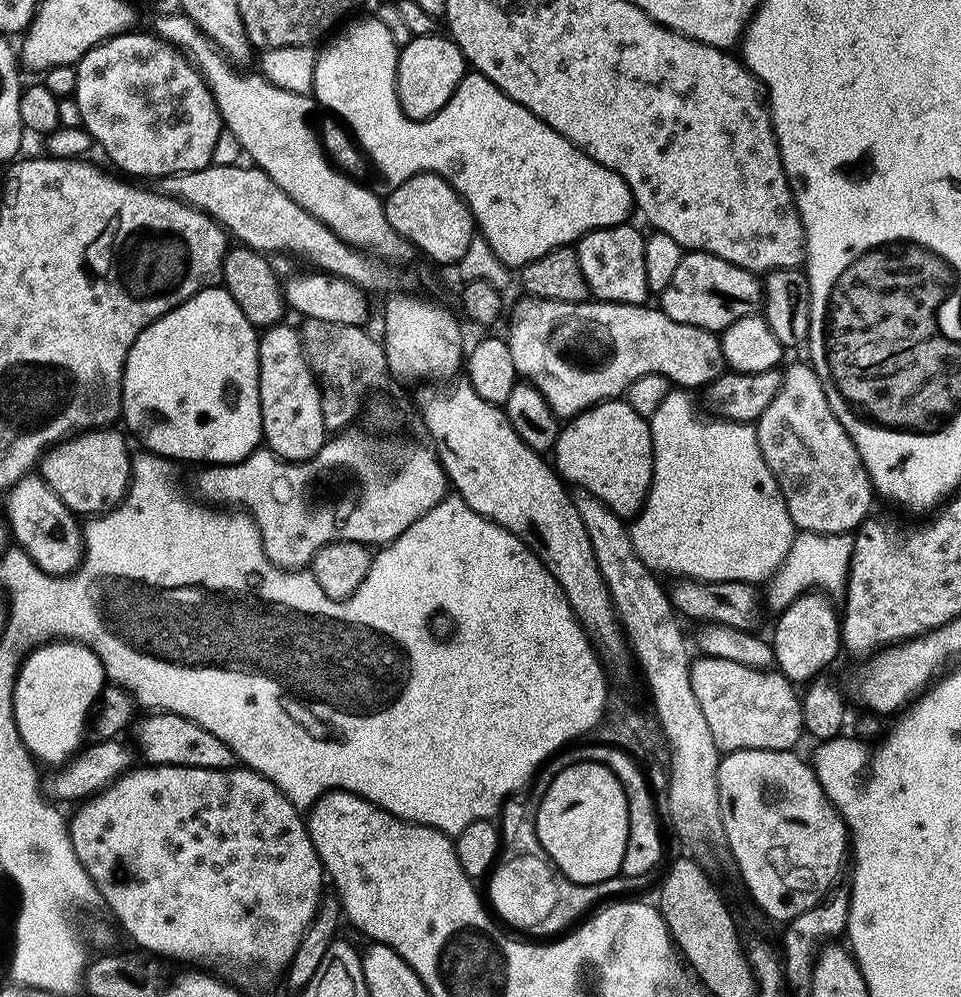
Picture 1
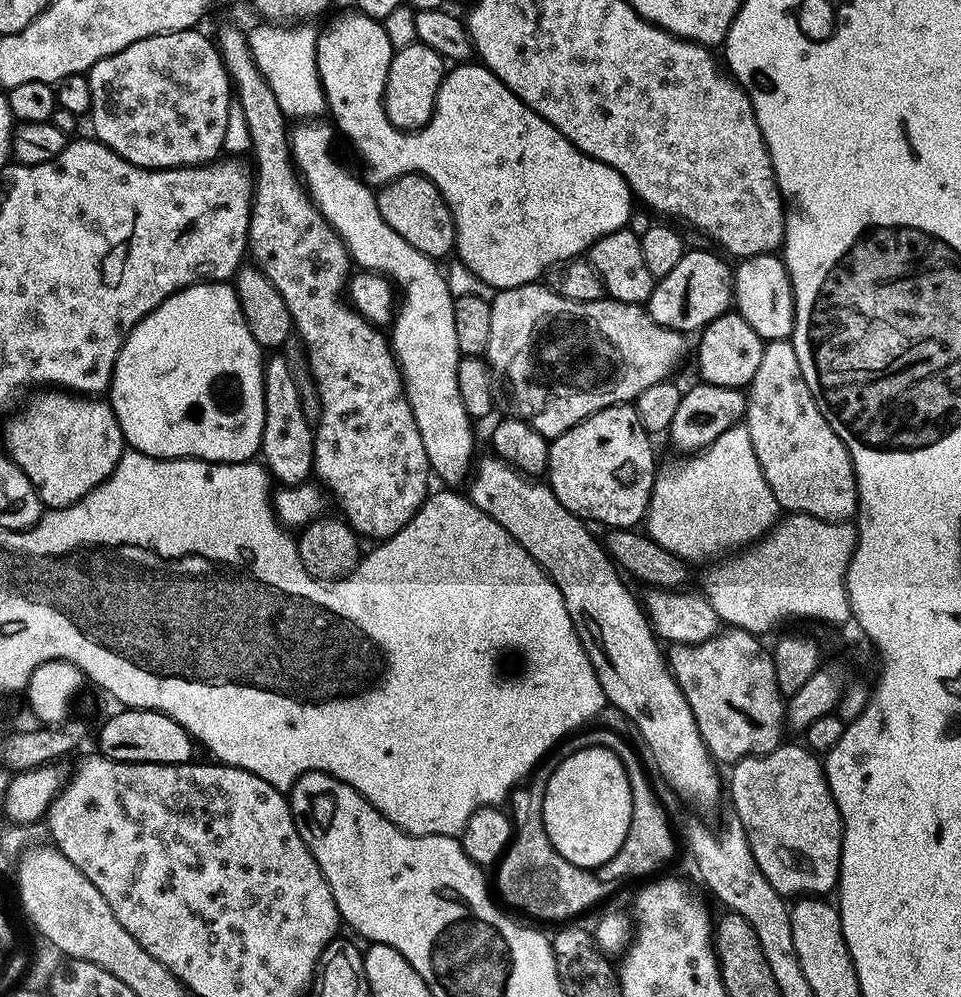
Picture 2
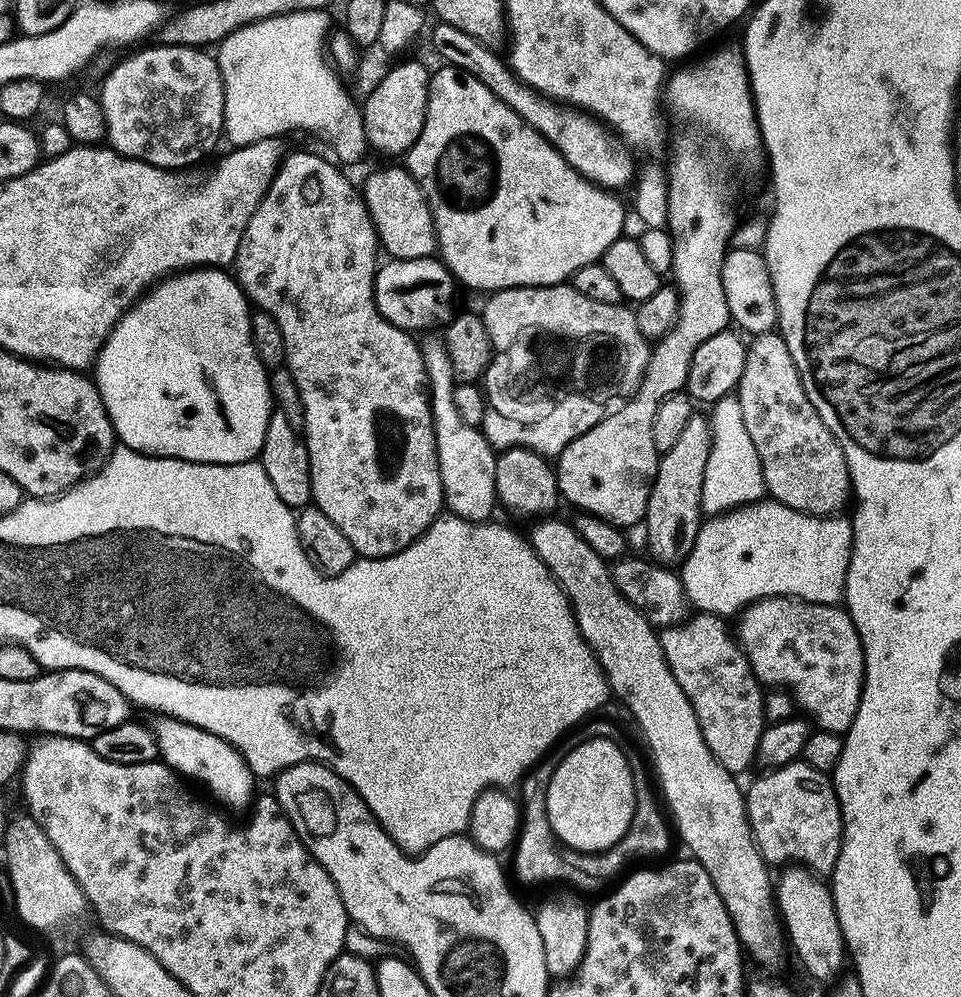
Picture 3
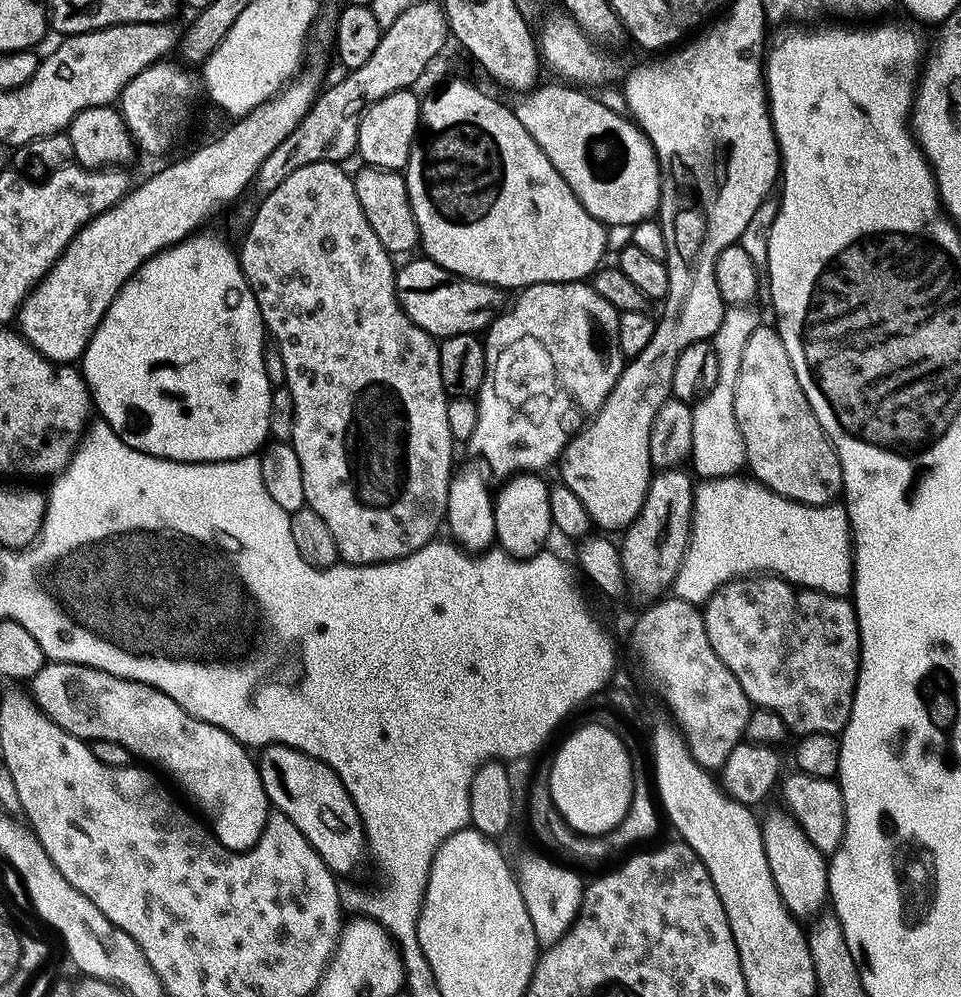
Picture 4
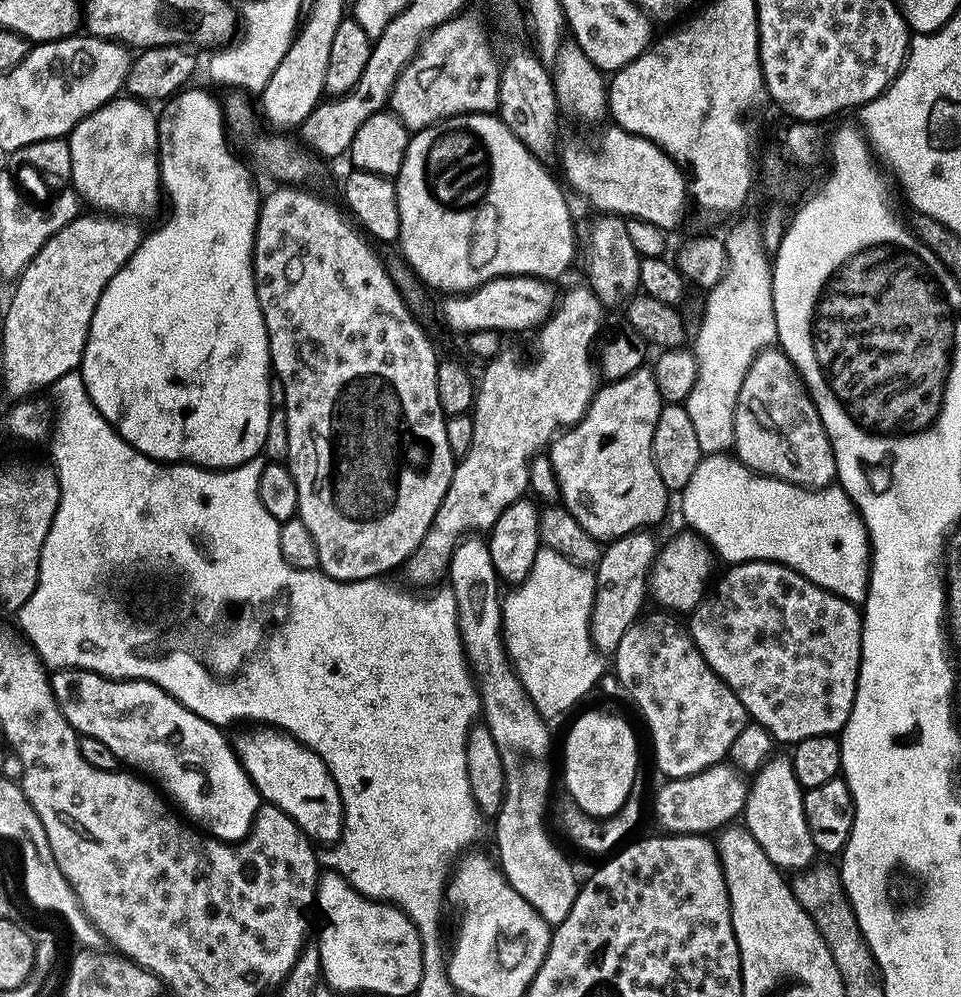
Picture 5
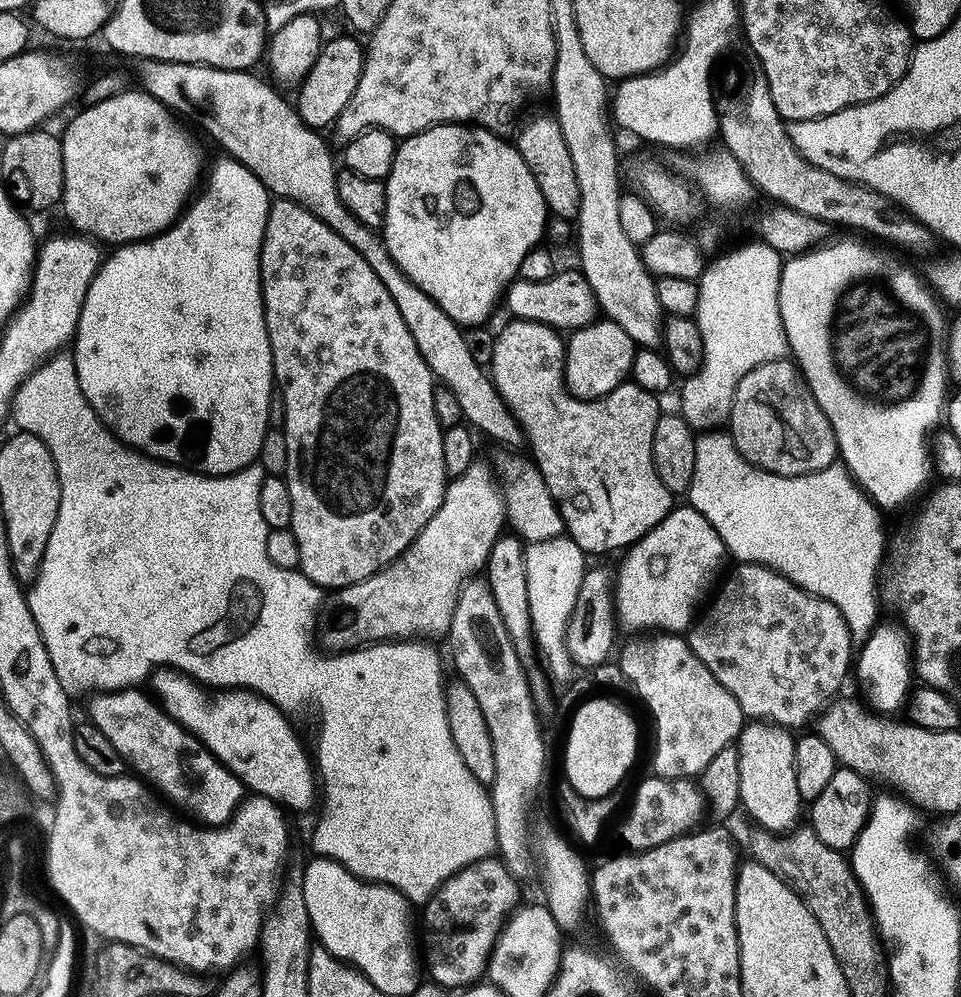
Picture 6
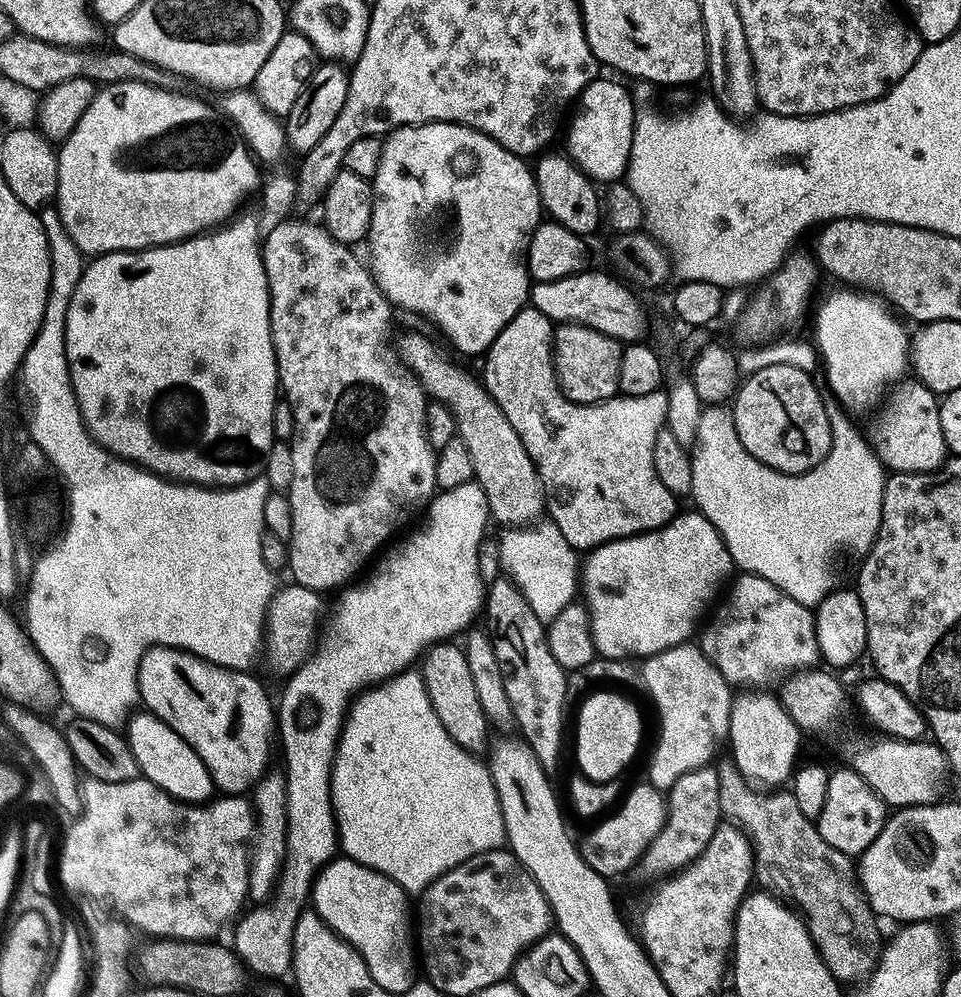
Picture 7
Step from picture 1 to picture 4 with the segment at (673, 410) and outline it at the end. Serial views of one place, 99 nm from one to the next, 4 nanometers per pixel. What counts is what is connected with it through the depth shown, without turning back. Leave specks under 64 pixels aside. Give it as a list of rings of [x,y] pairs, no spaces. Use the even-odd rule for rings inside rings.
[[[732,306],[725,311],[722,324],[718,326],[716,335],[710,341],[713,353],[723,358],[720,361],[720,376],[711,390],[695,401],[692,409],[694,442],[690,464],[696,468],[704,468],[703,475],[709,480],[735,476],[746,464],[742,434],[734,418],[734,386],[738,378],[738,370],[742,366],[742,350],[746,350],[746,338],[750,338],[750,334],[754,334],[758,326],[758,320],[752,310],[748,306]]]

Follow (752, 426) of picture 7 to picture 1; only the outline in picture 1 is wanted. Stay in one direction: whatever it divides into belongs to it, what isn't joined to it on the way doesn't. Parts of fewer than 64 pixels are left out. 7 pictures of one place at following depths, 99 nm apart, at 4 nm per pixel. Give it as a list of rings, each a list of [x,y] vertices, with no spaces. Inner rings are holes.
[[[803,363],[783,369],[780,389],[754,424],[758,446],[799,531],[852,534],[869,519],[874,501],[872,479],[850,434],[834,418],[818,374],[811,363]]]

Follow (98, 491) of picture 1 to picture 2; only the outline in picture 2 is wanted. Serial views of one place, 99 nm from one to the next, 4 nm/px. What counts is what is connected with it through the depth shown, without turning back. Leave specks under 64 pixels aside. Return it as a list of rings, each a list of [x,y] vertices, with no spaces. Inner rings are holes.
[[[67,390],[37,392],[40,393],[30,397],[24,409],[19,409],[20,416],[13,415],[13,420],[4,428],[4,444],[8,447],[6,455],[18,465],[22,474],[26,474],[26,478],[30,478],[30,482],[40,494],[40,503],[45,509],[69,508],[106,480],[124,457],[126,445],[122,426],[118,426],[118,418],[111,403],[104,401],[103,404],[103,399],[89,398]]]

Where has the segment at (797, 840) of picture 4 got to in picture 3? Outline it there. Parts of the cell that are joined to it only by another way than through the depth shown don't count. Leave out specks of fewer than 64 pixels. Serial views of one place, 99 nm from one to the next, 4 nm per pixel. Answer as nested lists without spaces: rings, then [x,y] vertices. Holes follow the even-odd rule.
[[[788,866],[784,872],[774,880],[774,902],[777,906],[787,941],[796,950],[796,954],[807,972],[818,980],[833,979],[842,969],[841,966],[846,962],[846,945],[844,936],[841,934],[841,926],[836,916],[836,904],[833,902],[832,890],[827,883],[824,884],[819,875],[811,868],[803,866]]]

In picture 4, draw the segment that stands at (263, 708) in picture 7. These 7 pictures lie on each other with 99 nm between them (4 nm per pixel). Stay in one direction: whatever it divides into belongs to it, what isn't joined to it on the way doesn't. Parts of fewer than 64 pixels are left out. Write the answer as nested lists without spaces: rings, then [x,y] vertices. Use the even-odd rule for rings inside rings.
[[[269,744],[259,753],[258,767],[269,805],[286,814],[286,818],[302,830],[306,842],[314,846],[333,874],[352,872],[363,862],[364,856],[366,860],[364,823],[346,786],[342,786],[330,766],[285,744]]]

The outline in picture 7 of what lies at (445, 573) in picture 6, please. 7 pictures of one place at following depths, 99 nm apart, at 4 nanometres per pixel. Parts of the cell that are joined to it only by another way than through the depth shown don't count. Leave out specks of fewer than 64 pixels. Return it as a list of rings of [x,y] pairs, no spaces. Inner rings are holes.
[[[288,582],[285,588],[284,585],[277,587],[276,593],[268,604],[268,610],[264,613],[264,638],[262,641],[262,660],[264,656],[265,666],[274,675],[281,676],[281,678],[291,676],[311,656],[312,649],[318,640],[318,629],[322,624],[322,616],[320,620],[320,599],[322,599],[321,593],[295,582]]]

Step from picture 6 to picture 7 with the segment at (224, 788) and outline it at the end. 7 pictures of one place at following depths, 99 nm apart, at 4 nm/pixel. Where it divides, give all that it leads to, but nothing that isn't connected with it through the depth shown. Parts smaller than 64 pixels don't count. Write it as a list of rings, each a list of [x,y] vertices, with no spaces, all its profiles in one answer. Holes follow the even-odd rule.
[[[140,710],[127,717],[127,728],[128,746],[138,762],[139,775],[143,779],[158,786],[175,800],[183,800],[185,804],[203,804],[213,799],[214,785],[208,767],[173,728],[166,726],[166,722],[162,722],[152,712]]]

